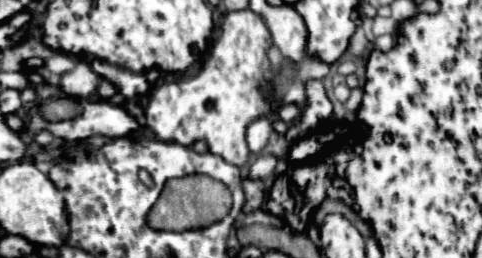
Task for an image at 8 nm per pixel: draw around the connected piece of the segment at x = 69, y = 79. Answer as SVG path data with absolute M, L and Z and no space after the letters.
M85 61L77 63L73 71L61 75L63 93L71 97L79 97L79 99L93 95L97 89L97 83L99 83L99 75L95 75L95 71Z

